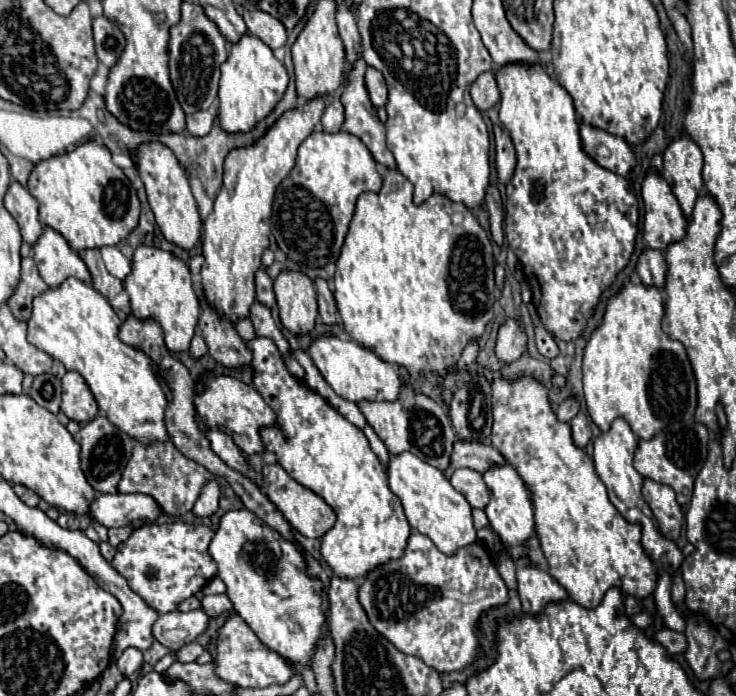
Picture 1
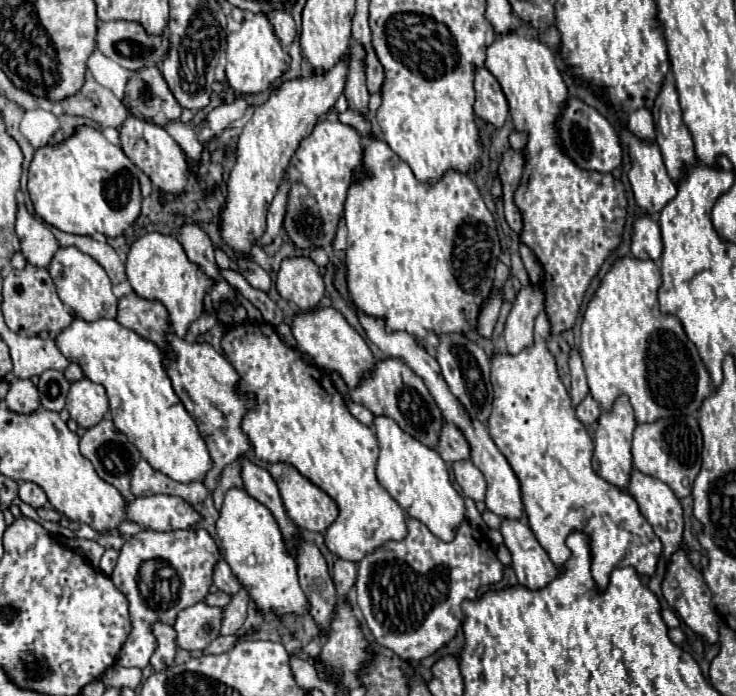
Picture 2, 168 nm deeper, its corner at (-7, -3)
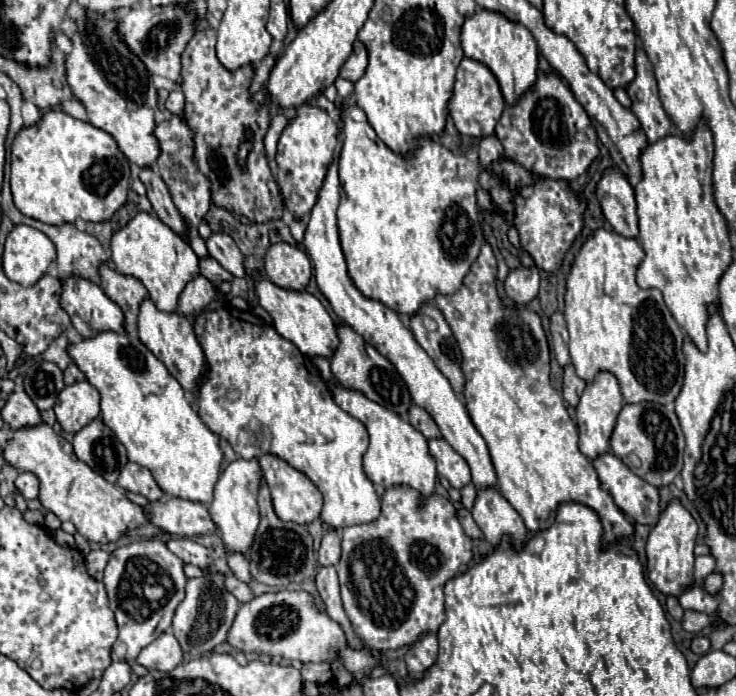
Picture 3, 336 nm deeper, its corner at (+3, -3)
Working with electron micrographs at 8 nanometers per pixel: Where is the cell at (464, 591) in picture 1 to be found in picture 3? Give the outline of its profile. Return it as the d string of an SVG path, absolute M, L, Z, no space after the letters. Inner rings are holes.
M408 485L382 491L380 517L364 525L342 529L342 555L336 565L344 611L354 633L378 651L412 645L422 633L436 633L444 621L444 583L468 569L472 561L472 539L464 533L454 505L442 495L420 495Z

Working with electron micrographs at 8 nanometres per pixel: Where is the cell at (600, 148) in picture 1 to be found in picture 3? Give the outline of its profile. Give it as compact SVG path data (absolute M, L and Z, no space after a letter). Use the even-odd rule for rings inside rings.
M540 71L534 89L528 89L516 105L506 105L496 125L496 137L504 145L508 159L518 161L538 177L556 181L576 179L598 157L598 137L586 109L554 73Z

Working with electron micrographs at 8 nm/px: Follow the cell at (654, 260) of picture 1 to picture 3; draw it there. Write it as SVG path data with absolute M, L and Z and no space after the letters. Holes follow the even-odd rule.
M604 169L596 185L596 199L614 231L626 237L638 237L634 189L620 169Z

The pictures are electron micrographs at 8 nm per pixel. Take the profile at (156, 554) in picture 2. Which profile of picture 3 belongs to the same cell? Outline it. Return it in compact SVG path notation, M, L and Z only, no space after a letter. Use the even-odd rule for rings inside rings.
M138 541L118 547L104 569L104 587L118 623L118 639L112 647L112 661L136 661L140 651L162 635L170 625L178 603L184 599L184 563L166 543Z

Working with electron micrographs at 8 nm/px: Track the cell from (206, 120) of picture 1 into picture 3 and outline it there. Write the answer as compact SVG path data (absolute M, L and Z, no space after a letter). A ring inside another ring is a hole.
M174 89L166 101L166 109L174 115L180 115L184 111L184 93L180 89Z

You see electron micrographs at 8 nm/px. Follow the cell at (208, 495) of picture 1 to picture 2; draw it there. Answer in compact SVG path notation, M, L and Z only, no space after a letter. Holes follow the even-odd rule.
M174 333L168 335L168 341L178 357L176 361L164 357L164 363L172 379L174 391L186 405L186 411L198 421L198 429L208 445L212 469L206 473L204 485L208 491L214 491L218 487L222 469L242 457L252 447L246 433L242 433L242 417L254 407L254 395L238 391L238 373L226 361L226 357L208 343L190 343L176 337Z

